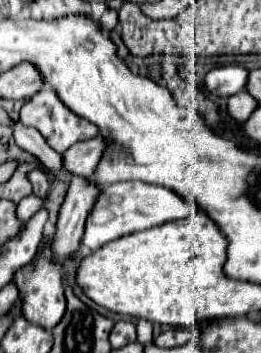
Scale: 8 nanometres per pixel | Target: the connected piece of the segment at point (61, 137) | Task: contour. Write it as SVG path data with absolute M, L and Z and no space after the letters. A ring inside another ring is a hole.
M44 87L42 91L38 91L34 97L30 97L22 109L20 109L20 123L28 125L28 127L34 127L42 133L42 137L46 139L46 143L56 151L56 153L64 153L68 147L72 147L72 143L78 143L78 141L86 141L88 137L94 137L98 135L98 127L82 117L78 117L76 113L72 113L62 101L60 97L56 95L54 89L48 89Z

